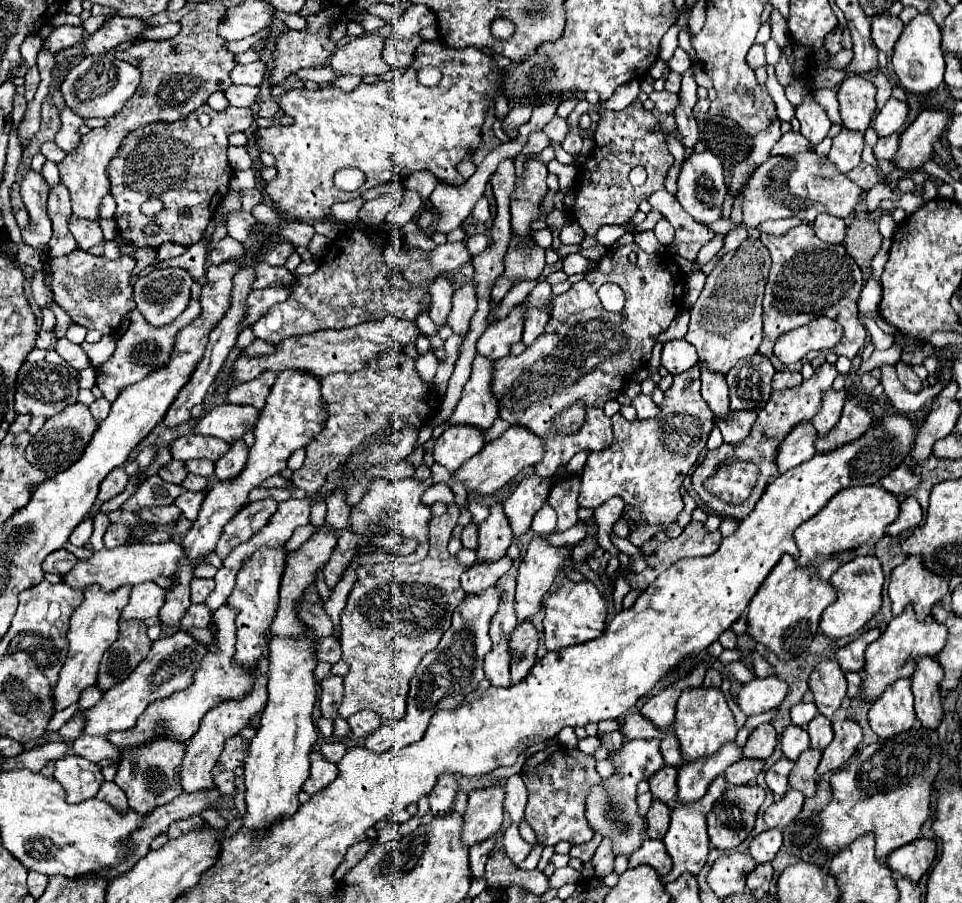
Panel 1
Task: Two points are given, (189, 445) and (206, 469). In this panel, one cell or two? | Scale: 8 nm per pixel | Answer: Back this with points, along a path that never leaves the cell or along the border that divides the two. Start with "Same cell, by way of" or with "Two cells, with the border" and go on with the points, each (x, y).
Two cells, with the border (185, 463), (189, 462), (190, 460), (200, 458), (207, 458), (208, 460), (212, 460), (212, 462), (215, 463)

